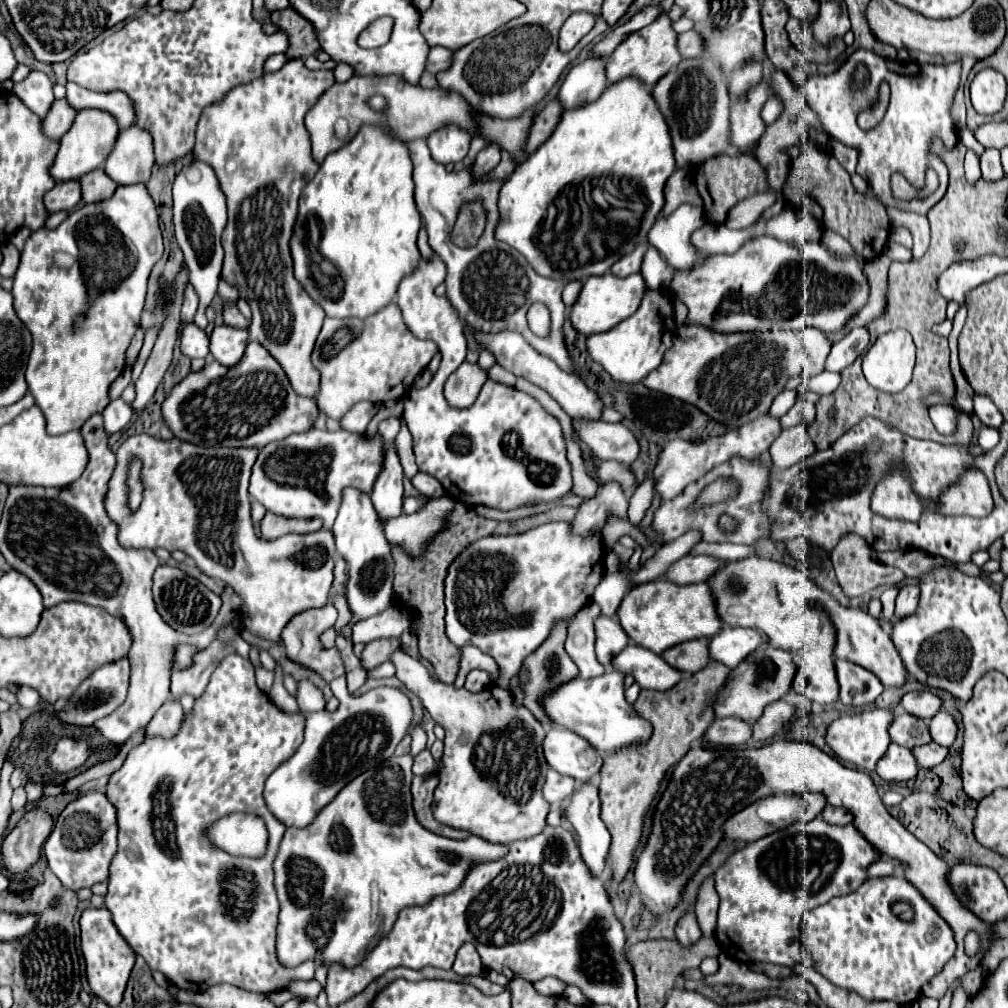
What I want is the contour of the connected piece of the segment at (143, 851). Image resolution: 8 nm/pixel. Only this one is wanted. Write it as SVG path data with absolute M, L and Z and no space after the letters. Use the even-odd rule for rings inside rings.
M228 655L212 673L210 683L206 687L206 691L196 699L194 707L190 713L184 715L184 723L180 727L180 731L170 737L146 737L138 747L134 747L124 765L110 775L108 785L106 785L106 795L108 799L114 803L114 807L118 809L118 851L112 859L110 865L110 881L108 881L108 893L106 893L106 909L112 913L112 921L116 925L116 929L120 931L120 935L130 943L132 951L140 957L144 957L144 961L148 963L148 967L152 971L160 971L166 975L166 979L180 987L180 989L206 989L210 985L220 985L220 983L228 983L228 985L236 985L240 989L252 991L252 993L260 993L260 995L270 995L274 991L286 991L290 987L292 981L310 981L314 979L314 971L316 971L316 963L314 961L306 961L302 965L298 965L296 969L286 969L278 963L276 959L276 947L274 947L274 939L276 939L276 915L278 915L278 899L276 899L276 889L274 889L274 871L272 871L272 861L276 857L278 851L278 843L286 831L286 827L266 809L266 803L262 799L262 785L266 781L266 777L284 761L288 759L296 747L302 743L302 735L304 735L304 717L300 713L284 713L280 711L280 707L276 703L270 701L270 697L256 685L254 679L254 667L248 659L242 659L240 655ZM230 813L250 813L250 815L258 815L264 819L266 829L268 829L268 847L266 853L260 859L248 859L248 857L234 857L228 855L226 851L220 851L218 847L212 845L212 841L208 839L208 827L212 823L216 823L216 819L230 815ZM228 881L234 881L234 887L238 885L238 889L232 893L232 889L228 887Z

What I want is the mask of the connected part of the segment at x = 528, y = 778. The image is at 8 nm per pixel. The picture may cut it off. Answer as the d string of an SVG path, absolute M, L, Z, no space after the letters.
M396 651L390 655L390 663L396 667L396 677L422 701L428 709L430 717L446 729L446 747L442 761L444 769L440 771L440 783L434 791L434 799L438 799L432 807L436 821L450 825L454 829L468 829L472 835L484 837L492 843L512 843L518 839L528 839L538 835L546 825L546 815L550 811L548 801L542 797L542 783L546 779L548 763L544 759L544 727L536 721L536 717L526 709L516 705L514 695L498 685L490 685L480 693L470 693L466 689L454 689L434 677L430 671L418 661L408 657L404 651Z

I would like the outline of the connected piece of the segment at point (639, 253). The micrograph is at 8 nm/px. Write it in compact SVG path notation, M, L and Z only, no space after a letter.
M640 243L632 253L624 255L622 259L618 259L618 263L610 269L616 277L628 277L632 273L638 273L642 267L642 259L648 251L648 243Z

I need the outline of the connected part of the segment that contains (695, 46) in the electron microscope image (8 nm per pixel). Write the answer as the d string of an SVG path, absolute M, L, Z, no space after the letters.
M686 31L682 35L678 35L678 47L682 57L700 57L704 55L704 37L700 33Z

